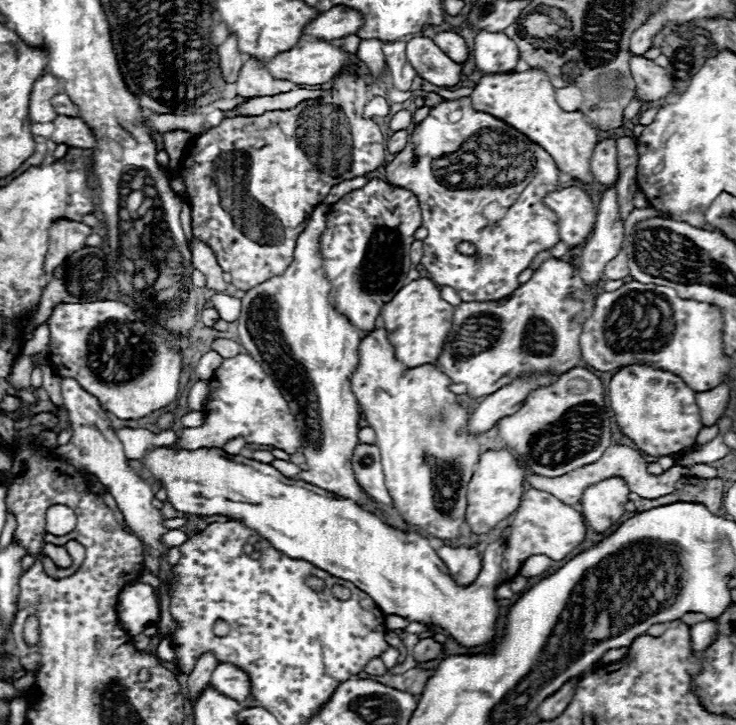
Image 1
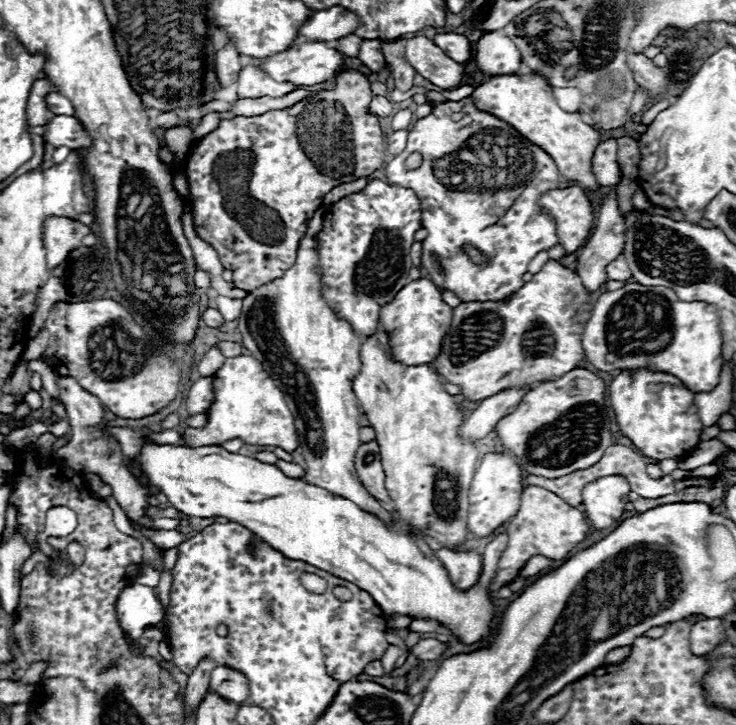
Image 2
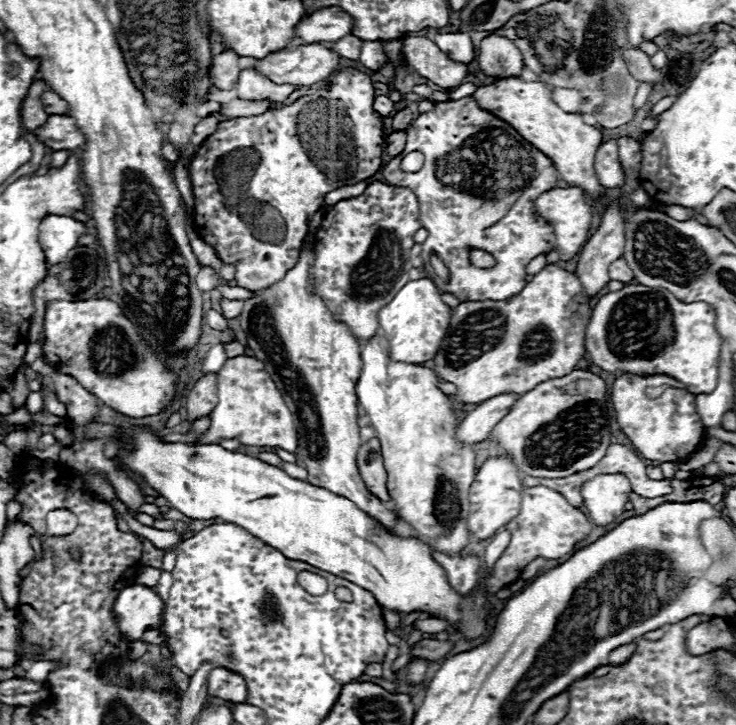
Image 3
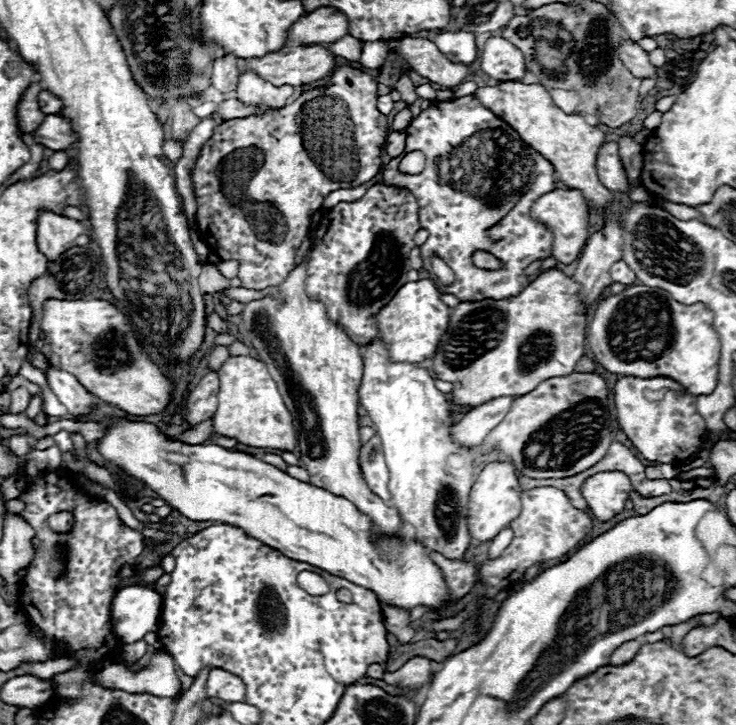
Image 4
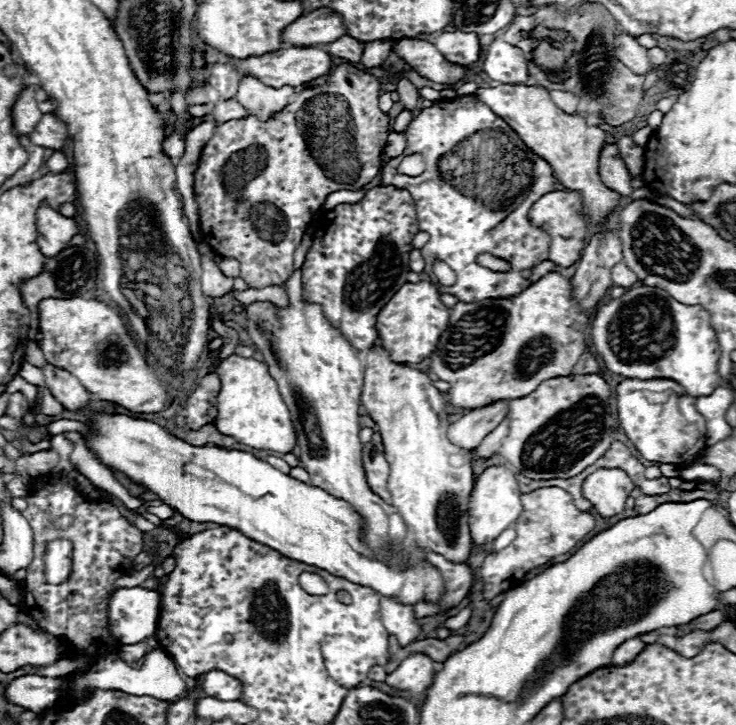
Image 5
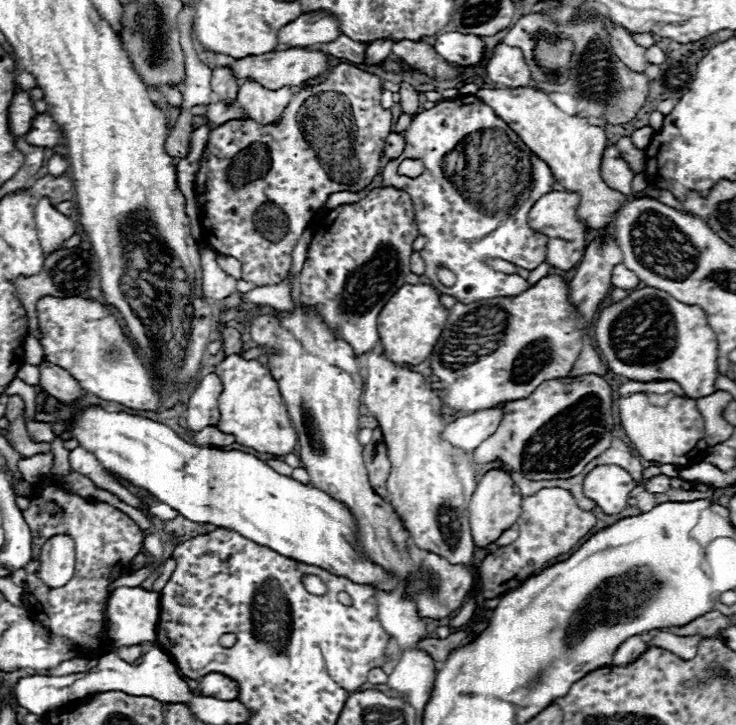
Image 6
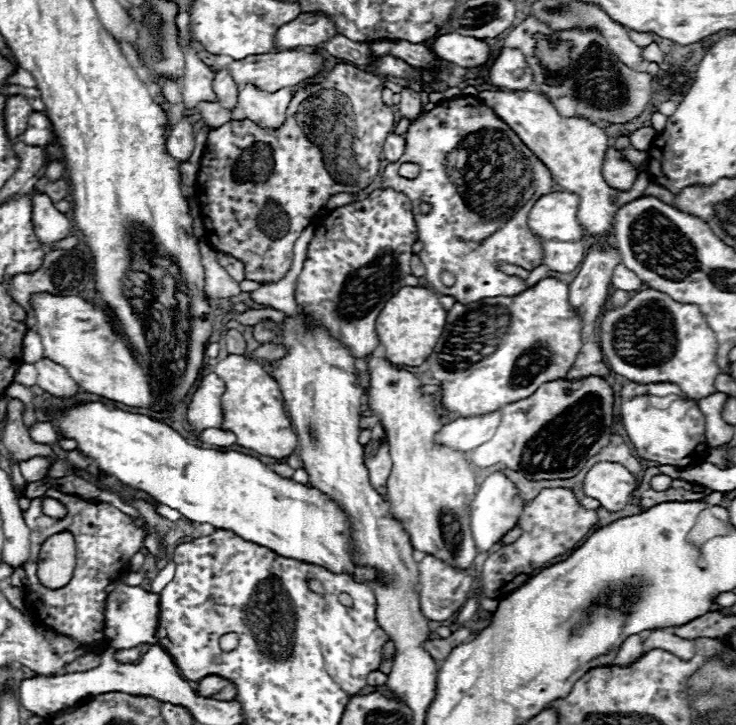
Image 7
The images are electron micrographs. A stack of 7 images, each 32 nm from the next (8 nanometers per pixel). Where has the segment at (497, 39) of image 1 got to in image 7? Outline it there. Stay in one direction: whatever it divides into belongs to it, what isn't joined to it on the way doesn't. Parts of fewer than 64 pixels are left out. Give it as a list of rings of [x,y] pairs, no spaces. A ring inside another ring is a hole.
[[[500,48],[490,62],[490,80],[494,86],[508,90],[526,90],[534,82],[532,70],[516,48]]]

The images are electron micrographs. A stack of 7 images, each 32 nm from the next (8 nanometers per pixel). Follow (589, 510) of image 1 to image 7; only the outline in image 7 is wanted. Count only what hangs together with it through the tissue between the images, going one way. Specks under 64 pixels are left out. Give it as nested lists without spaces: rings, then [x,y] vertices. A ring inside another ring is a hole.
[[[614,462],[596,464],[584,478],[584,494],[598,500],[608,512],[620,512],[636,486],[636,478],[622,464]]]

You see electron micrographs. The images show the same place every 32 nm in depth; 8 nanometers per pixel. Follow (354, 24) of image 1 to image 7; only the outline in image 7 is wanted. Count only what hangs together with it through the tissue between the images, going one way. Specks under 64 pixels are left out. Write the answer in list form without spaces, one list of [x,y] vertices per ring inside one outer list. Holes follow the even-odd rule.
[[[304,12],[294,22],[288,22],[278,30],[274,50],[292,50],[300,46],[318,46],[334,38],[336,26],[322,12]]]

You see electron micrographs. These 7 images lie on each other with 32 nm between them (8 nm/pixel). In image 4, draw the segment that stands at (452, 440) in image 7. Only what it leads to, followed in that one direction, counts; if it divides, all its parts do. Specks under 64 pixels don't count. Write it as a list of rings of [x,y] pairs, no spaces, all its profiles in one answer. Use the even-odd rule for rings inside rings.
[[[500,396],[482,406],[476,406],[458,424],[454,424],[452,438],[462,446],[478,446],[488,436],[488,432],[510,412],[512,402],[514,396]]]

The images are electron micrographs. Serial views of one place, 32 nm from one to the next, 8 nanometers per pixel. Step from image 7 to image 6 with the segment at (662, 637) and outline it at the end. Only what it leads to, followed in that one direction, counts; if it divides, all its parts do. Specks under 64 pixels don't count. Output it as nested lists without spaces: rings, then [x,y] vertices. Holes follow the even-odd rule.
[[[658,632],[654,636],[652,642],[646,642],[646,646],[660,646],[660,648],[666,648],[674,654],[678,654],[680,658],[694,658],[696,652],[698,652],[698,644],[704,636],[674,636],[674,634],[668,634],[668,632]]]

